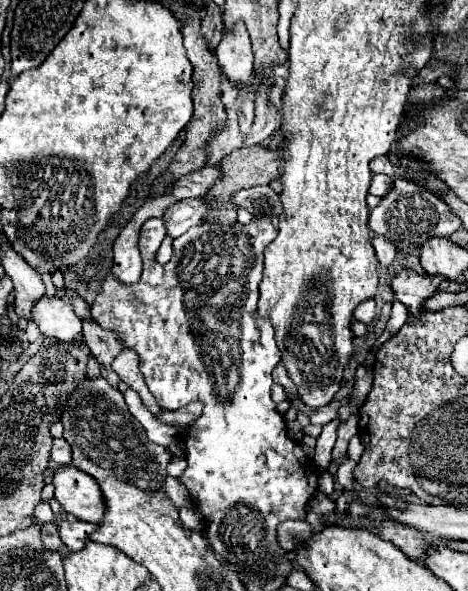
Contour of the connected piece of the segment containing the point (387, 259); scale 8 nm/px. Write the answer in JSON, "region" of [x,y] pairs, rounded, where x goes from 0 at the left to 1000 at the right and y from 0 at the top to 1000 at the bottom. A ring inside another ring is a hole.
{"region":[[[795,401],[795,415],[799,415],[799,425],[803,425],[803,435],[812,442],[816,452],[838,452],[842,438],[846,438],[846,421],[842,415],[833,415],[825,404],[816,401]]]}

